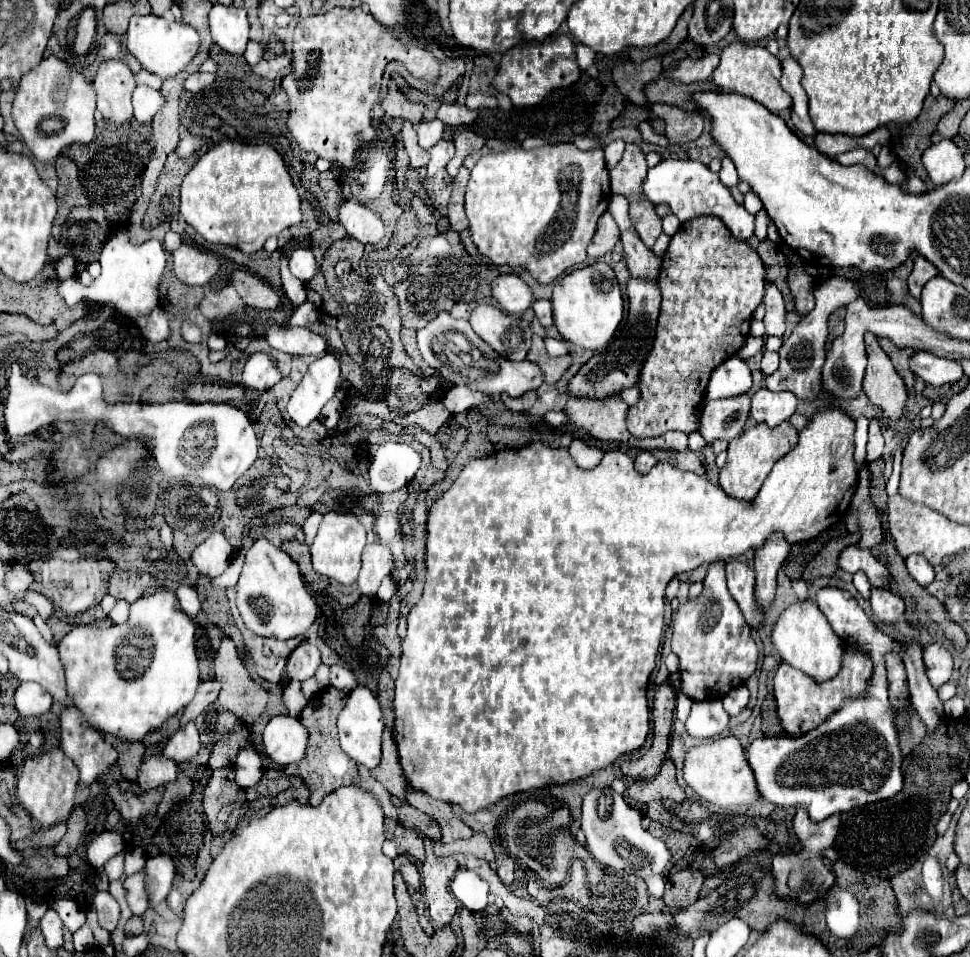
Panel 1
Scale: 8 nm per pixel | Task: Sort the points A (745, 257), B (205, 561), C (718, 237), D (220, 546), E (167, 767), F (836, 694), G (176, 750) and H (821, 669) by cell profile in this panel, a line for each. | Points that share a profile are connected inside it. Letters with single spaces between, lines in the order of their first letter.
A C
B D
E
F
G
H

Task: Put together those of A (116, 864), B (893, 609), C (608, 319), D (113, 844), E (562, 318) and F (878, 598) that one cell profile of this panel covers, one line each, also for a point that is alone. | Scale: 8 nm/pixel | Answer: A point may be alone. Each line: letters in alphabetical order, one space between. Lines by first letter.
A
B F
C E
D

